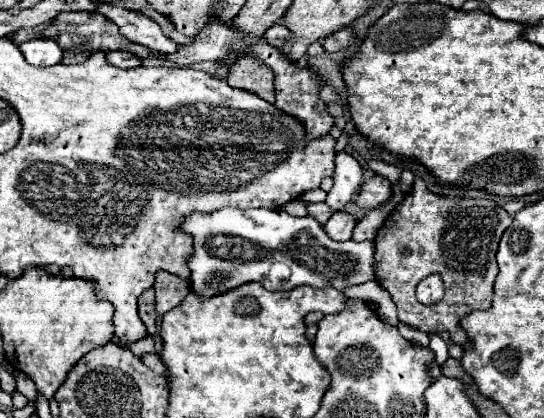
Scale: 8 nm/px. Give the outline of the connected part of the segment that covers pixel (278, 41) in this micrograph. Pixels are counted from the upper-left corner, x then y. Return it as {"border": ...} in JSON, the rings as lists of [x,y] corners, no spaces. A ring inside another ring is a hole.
{"border":[[[274,24],[266,30],[264,38],[266,38],[266,42],[274,44],[276,48],[282,48],[284,44],[288,44],[288,40],[292,40],[292,30],[284,28],[282,24]]]}

